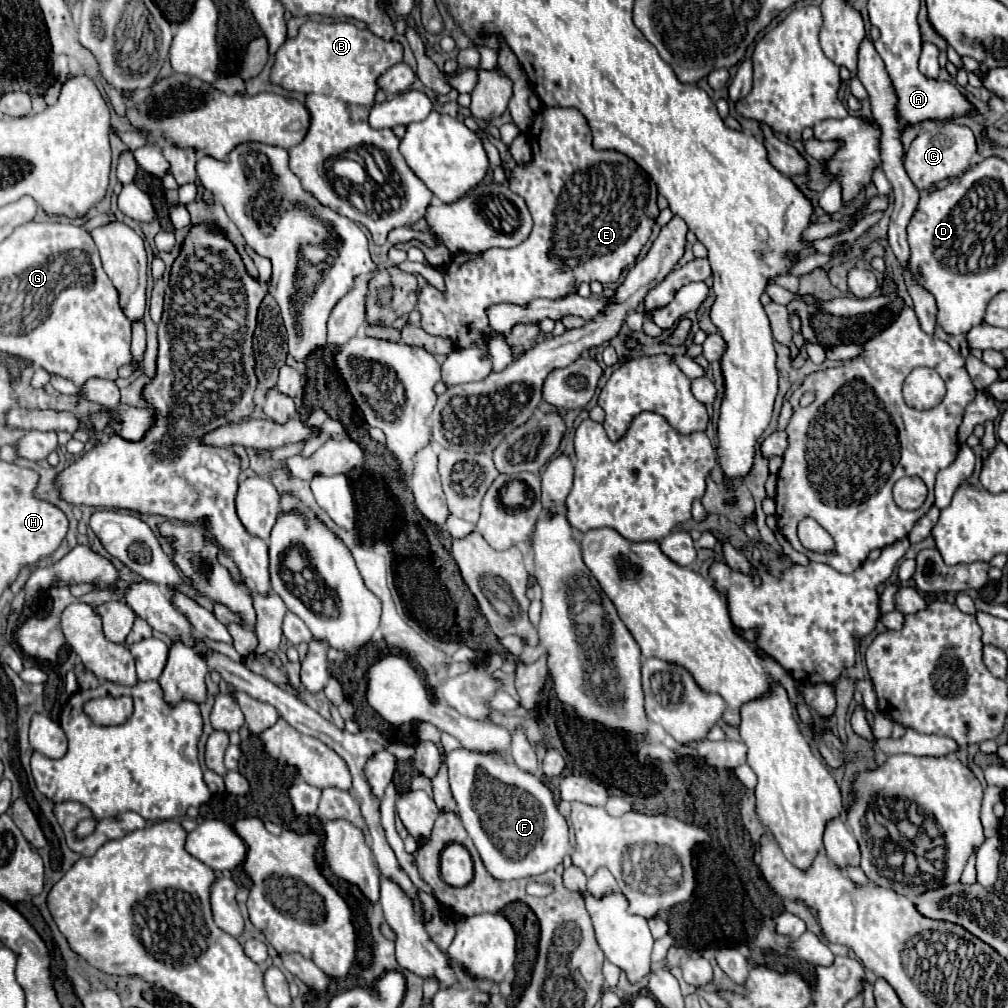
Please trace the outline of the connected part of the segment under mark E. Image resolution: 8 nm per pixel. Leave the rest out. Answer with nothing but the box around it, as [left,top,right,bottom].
[418,107,660,359]

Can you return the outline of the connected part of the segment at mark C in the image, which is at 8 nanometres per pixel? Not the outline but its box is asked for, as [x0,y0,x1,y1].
[906,123,976,191]

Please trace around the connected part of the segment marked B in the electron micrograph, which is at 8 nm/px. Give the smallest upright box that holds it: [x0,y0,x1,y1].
[270,21,402,105]

